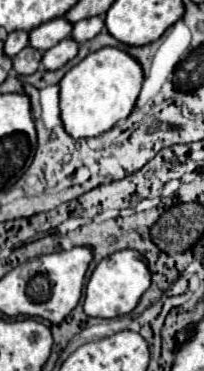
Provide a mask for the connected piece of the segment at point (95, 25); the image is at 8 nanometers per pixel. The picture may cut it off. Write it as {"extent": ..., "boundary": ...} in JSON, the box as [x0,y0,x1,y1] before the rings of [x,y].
{"extent":[71,17,105,43],"boundary":[[[89,17],[89,19],[77,21],[77,23],[73,23],[71,39],[75,39],[77,43],[85,43],[85,41],[93,39],[95,35],[99,35],[103,27],[105,27],[105,23],[101,17]]]}

